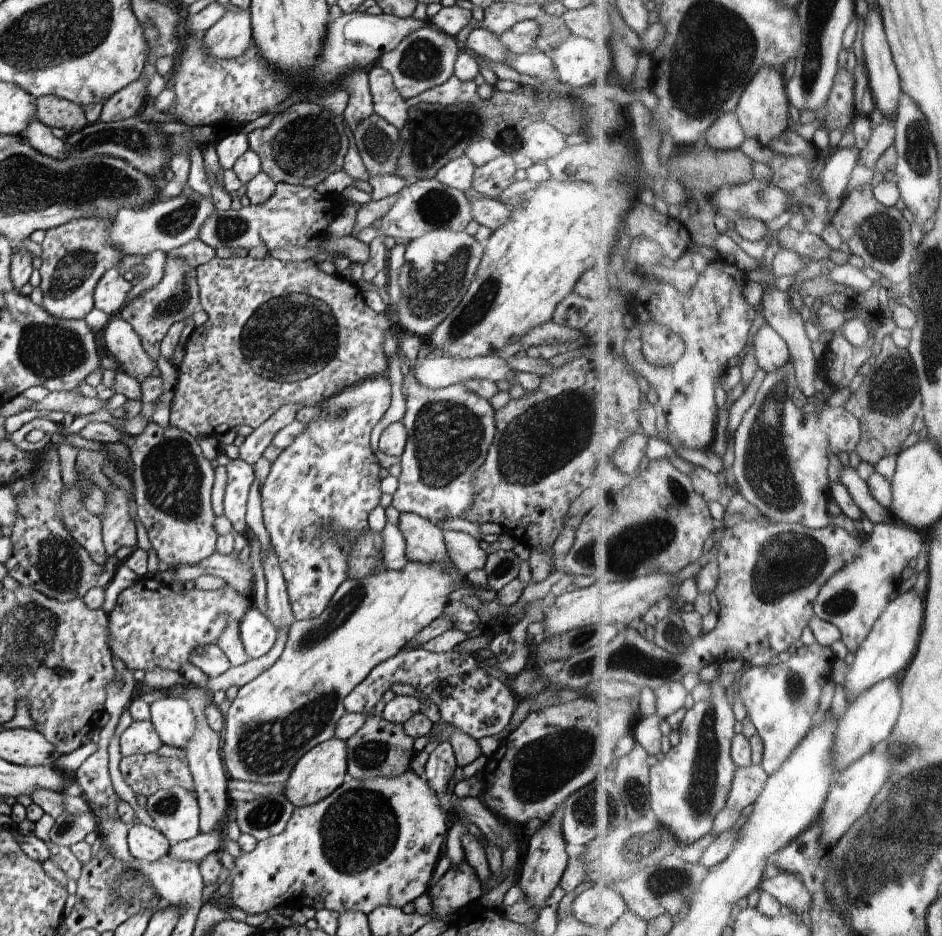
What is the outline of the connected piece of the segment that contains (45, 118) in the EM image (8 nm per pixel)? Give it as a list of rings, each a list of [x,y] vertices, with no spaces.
[[[42,96],[36,100],[36,117],[46,127],[62,129],[66,135],[79,132],[88,123],[83,106],[58,96]]]

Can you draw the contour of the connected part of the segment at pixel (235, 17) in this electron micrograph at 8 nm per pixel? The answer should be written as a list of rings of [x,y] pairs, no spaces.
[[[249,8],[227,11],[212,28],[203,33],[204,46],[215,58],[239,58],[252,44],[252,22]]]

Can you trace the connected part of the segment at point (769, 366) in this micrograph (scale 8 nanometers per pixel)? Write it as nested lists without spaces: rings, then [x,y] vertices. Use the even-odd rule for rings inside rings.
[[[768,322],[758,331],[753,345],[761,368],[767,373],[782,370],[793,358],[788,340]]]

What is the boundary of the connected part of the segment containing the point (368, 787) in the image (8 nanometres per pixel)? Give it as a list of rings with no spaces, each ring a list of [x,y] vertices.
[[[407,769],[403,774],[394,777],[375,777],[367,780],[359,780],[346,776],[346,780],[327,798],[317,804],[306,807],[295,807],[286,829],[272,838],[260,841],[253,852],[242,853],[234,860],[234,868],[230,871],[232,882],[230,890],[226,896],[220,896],[218,891],[214,893],[210,900],[214,900],[222,911],[226,908],[236,908],[242,910],[247,915],[256,915],[279,907],[300,910],[301,908],[314,908],[317,912],[322,909],[334,910],[339,914],[346,910],[354,910],[368,915],[372,910],[383,905],[403,907],[412,903],[416,898],[428,892],[433,873],[437,867],[440,857],[444,853],[445,842],[448,834],[448,824],[446,824],[447,814],[440,806],[437,793],[430,789],[426,779],[417,776],[411,769]]]

